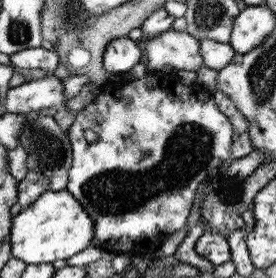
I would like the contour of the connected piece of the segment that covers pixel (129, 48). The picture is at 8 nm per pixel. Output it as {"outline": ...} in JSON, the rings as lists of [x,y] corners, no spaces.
{"outline":[[[127,37],[113,39],[104,48],[103,67],[111,78],[117,78],[119,74],[127,74],[135,65],[144,59],[143,48],[138,41]]]}

